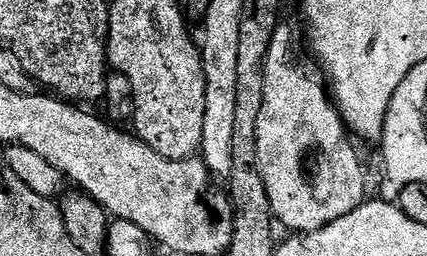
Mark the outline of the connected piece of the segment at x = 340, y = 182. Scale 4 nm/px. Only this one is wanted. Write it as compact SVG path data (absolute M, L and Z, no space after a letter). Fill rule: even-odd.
M280 25L273 33L269 53L265 57L265 101L257 117L257 161L259 172L265 181L265 193L269 193L272 216L284 223L291 233L306 233L328 227L337 217L353 213L365 202L363 195L367 183L363 180L363 167L355 152L352 136L349 134L339 108L329 98L325 76L314 62L306 63L299 56L301 35L291 27Z

